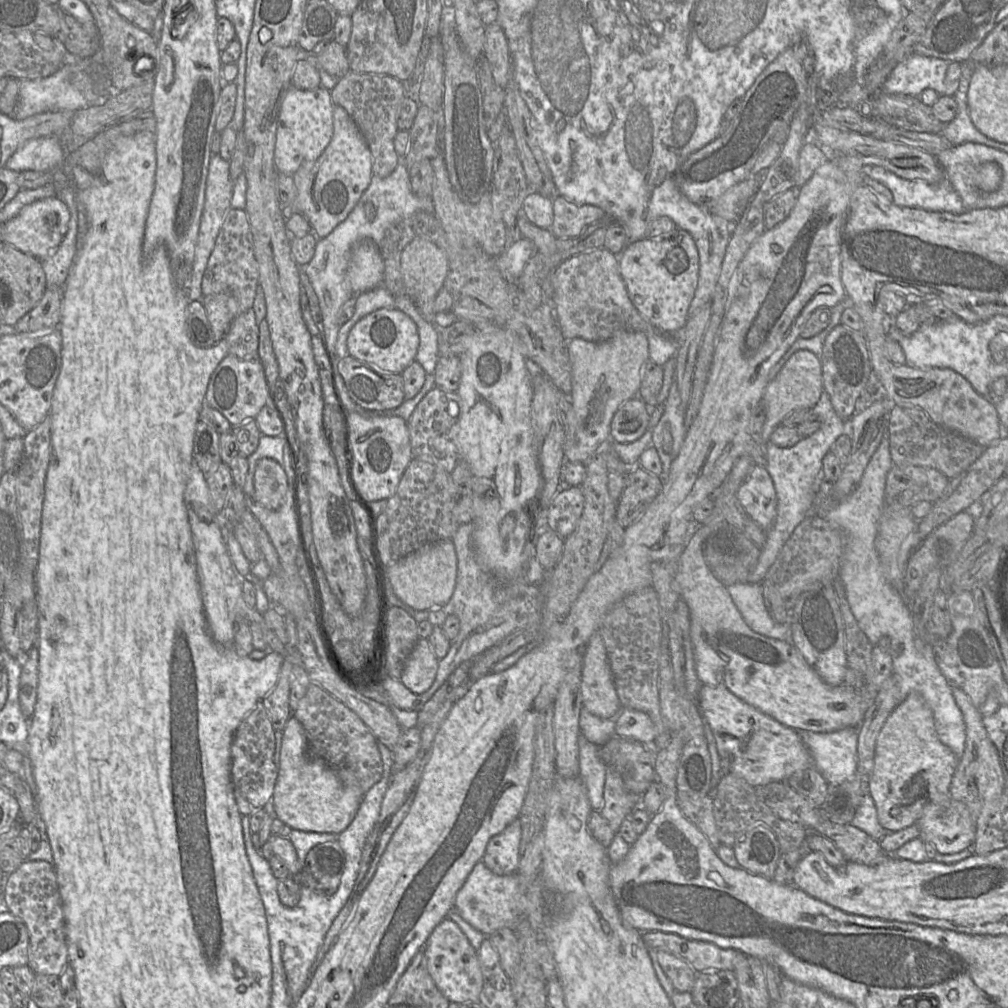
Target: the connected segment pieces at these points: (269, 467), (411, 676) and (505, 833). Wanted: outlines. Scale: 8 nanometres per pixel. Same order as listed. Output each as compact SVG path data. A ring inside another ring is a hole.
M270 458L260 459L254 475L255 499L270 510L277 510L288 491L288 478L284 468Z
M419 638L409 654L400 681L413 693L422 694L433 684L439 659L426 638Z
M513 820L501 833L489 840L481 861L497 875L516 873L521 835L520 820Z

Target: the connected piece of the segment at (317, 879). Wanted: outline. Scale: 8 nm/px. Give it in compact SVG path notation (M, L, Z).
M326 842L314 846L299 873L291 877L295 877L300 886L331 896L339 886L344 864L344 853L338 842Z

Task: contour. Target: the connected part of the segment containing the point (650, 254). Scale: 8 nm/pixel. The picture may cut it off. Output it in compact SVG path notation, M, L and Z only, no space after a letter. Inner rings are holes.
M677 227L669 233L627 244L617 256L628 296L640 315L664 333L680 331L689 319L688 310L699 278L699 255L691 235Z

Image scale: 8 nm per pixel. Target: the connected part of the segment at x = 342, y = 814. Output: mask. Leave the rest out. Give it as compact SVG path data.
M293 716L282 732L278 776L271 798L272 814L293 830L340 834L354 819L363 793L359 785L346 785L334 768L311 757L302 724Z

